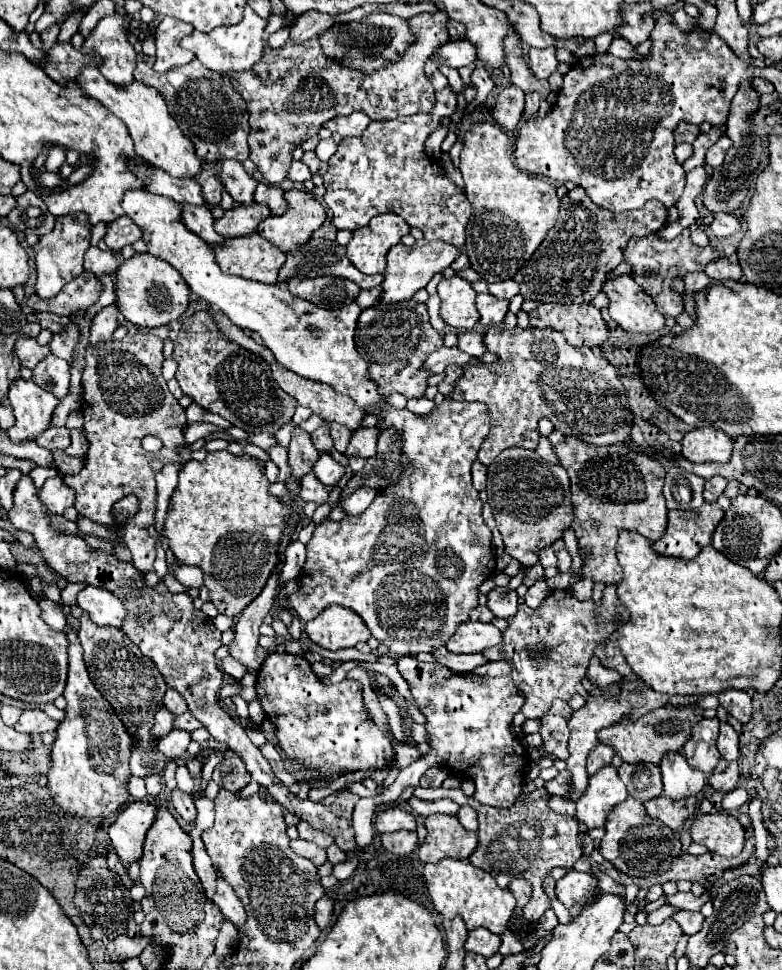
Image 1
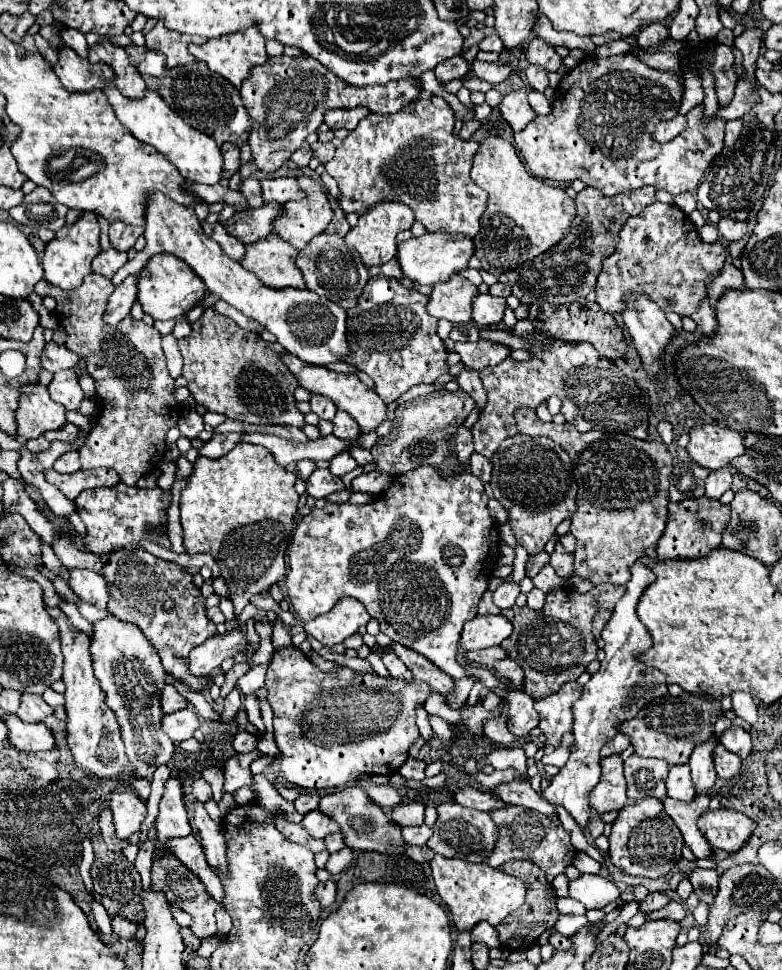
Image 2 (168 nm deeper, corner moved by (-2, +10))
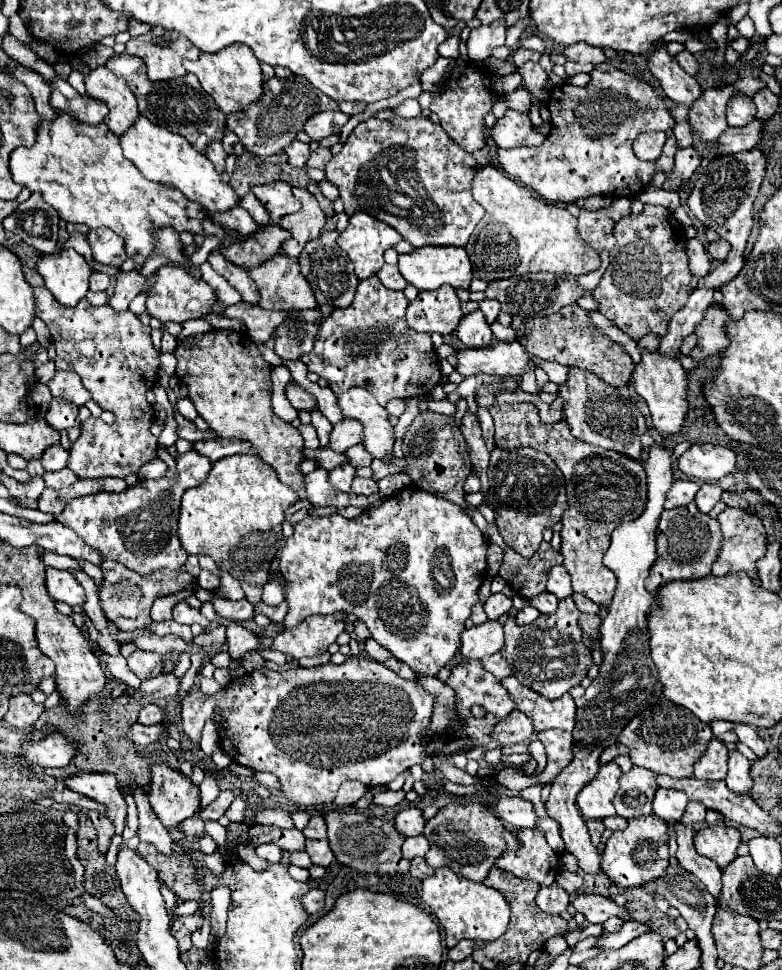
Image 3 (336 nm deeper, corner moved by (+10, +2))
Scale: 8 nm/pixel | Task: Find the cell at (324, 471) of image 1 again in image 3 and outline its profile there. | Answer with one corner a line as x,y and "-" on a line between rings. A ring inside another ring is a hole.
344,463
344,465
334,467
334,469
328,473
328,483
330,483
332,487
348,493
348,491
350,491
350,483
352,483
354,477
356,477
356,471
352,469
352,465

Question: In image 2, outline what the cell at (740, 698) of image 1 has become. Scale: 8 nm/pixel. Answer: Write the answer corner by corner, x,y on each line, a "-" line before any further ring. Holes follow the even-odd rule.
734,693
732,695
732,709
734,713
744,719
750,725
756,725
758,721
758,701
754,701
748,693

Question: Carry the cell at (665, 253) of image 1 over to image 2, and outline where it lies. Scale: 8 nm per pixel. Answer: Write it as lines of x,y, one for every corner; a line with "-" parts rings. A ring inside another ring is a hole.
652,203
636,217
630,217
620,231
620,241
612,257
602,263
596,283
598,305
606,313
622,313
630,293
650,297
664,313
674,311
690,317
706,297
706,279
714,277
726,261
720,243
706,245
698,237
694,223
676,205

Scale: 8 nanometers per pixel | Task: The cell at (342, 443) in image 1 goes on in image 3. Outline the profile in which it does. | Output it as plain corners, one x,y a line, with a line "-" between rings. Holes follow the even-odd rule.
342,419
332,427
330,449
336,453
344,453
346,449
360,443
360,437
362,437
362,425
352,419

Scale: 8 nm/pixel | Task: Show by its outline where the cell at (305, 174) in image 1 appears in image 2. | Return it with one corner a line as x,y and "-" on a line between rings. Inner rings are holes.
304,141
302,147
292,155
292,161
294,161
298,167
308,167
310,157
312,157
312,149
310,149
310,145

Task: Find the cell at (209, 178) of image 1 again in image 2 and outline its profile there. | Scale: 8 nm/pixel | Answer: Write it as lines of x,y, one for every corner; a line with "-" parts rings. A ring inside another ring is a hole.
224,143
222,145
222,155
224,155
224,173
222,173
222,177
230,179
240,167
240,149
232,143

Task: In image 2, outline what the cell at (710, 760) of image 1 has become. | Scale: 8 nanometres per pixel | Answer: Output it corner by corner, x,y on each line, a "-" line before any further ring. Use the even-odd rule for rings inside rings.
716,737
710,739
710,743
700,743
692,757
690,757
690,769
692,769
692,781
696,787
696,795
700,793
708,793
708,789
714,785
716,781
716,773
714,773
714,761
712,761
712,749
716,745

